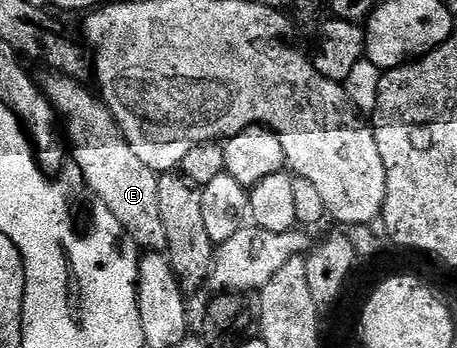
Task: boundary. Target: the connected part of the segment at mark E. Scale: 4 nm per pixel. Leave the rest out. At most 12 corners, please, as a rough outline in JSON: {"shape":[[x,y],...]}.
{"shape":[[85,83],[40,87],[72,164],[139,249],[166,238],[159,173]]}

